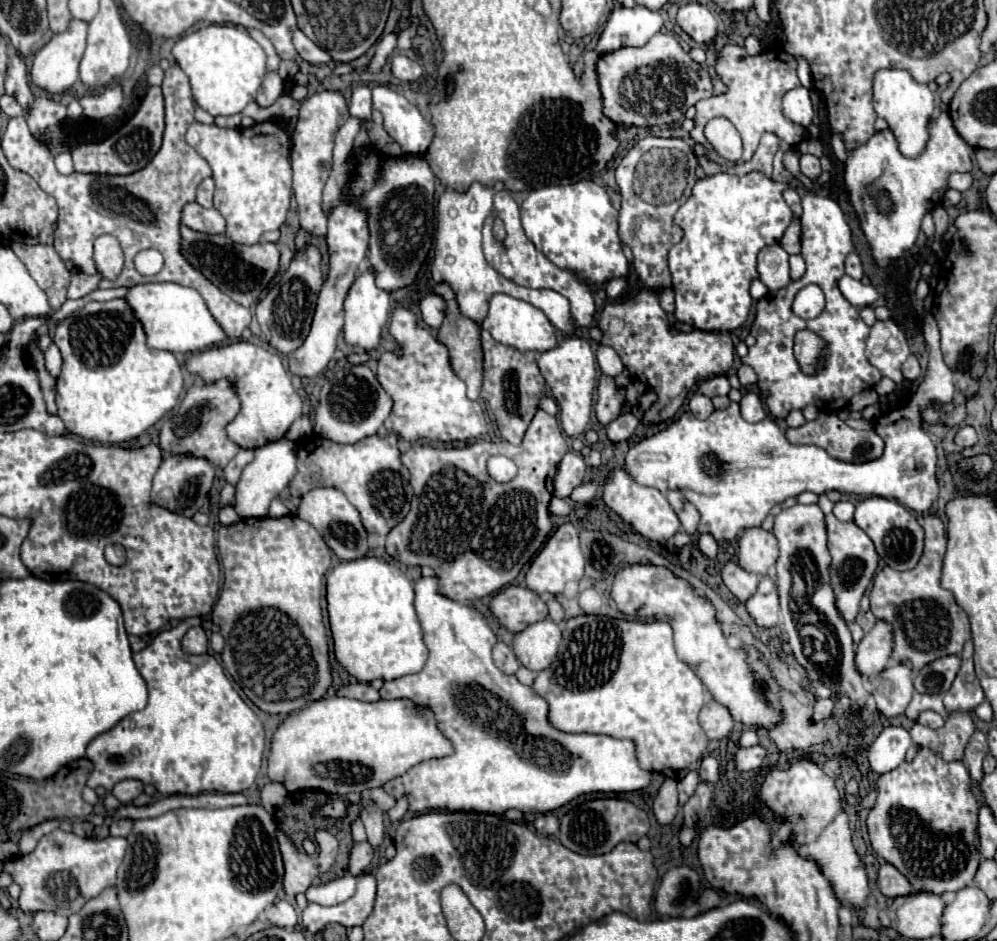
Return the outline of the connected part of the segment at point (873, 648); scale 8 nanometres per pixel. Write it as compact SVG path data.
M876 622L876 626L860 640L856 648L856 670L870 678L880 674L890 664L892 654L892 628L884 622Z

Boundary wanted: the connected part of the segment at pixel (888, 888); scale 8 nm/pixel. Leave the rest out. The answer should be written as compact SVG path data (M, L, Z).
M892 864L880 866L878 888L886 898L898 898L898 896L912 894L912 886L908 884L906 876L902 876L896 868L892 868Z

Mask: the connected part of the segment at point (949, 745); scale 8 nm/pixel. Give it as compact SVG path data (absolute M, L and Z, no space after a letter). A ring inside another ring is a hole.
M956 712L950 714L946 724L938 730L926 728L922 724L914 724L910 730L910 736L916 744L930 748L936 752L942 760L952 762L952 760L962 760L964 758L964 748L974 732L974 724L968 712Z

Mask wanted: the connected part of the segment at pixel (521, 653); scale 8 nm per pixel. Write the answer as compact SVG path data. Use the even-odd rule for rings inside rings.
M540 620L514 636L516 658L532 672L540 672L552 664L558 652L562 632L552 620Z

